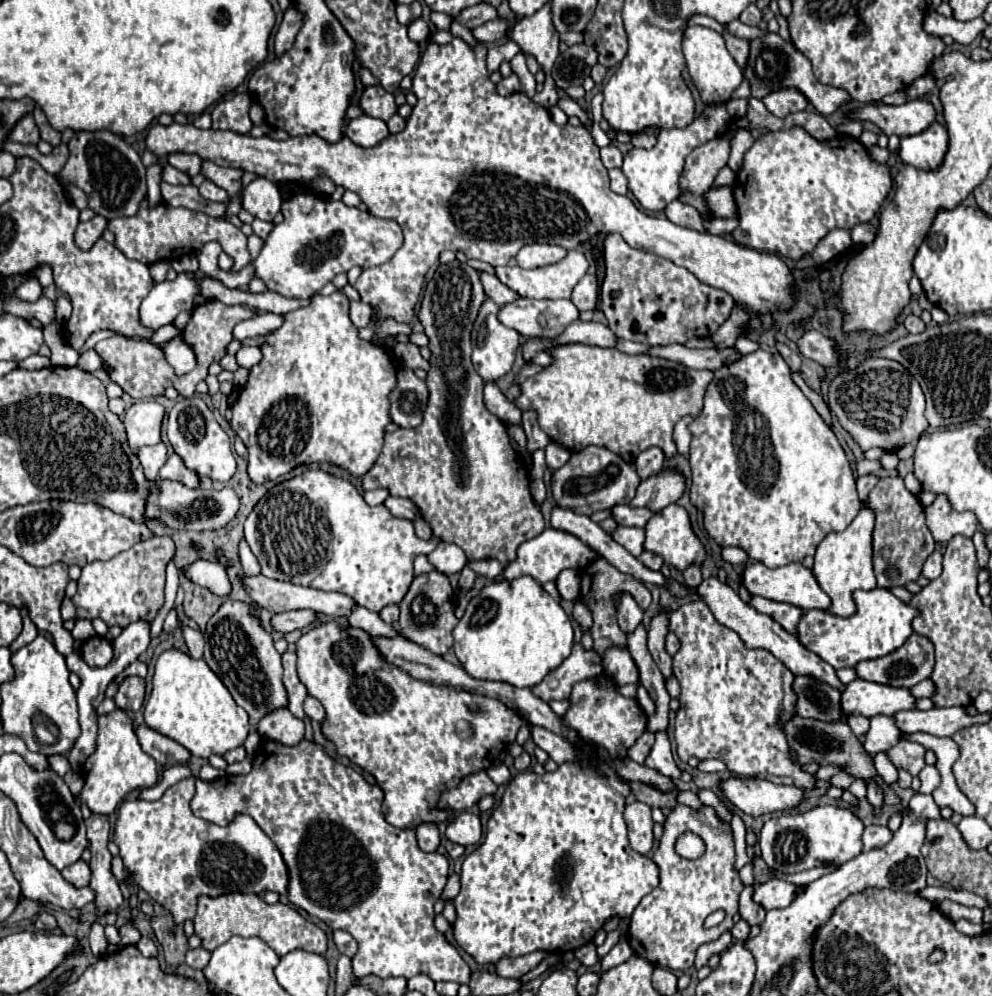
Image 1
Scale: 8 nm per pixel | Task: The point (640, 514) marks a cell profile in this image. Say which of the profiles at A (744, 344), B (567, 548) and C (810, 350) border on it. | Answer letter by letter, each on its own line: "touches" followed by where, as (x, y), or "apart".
A: apart
B: apart
C: apart

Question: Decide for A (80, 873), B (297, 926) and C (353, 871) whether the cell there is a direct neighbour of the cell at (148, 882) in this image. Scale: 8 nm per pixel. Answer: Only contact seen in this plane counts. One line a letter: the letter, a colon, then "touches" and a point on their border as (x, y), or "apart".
A: apart
B: touches (220, 895)
C: touches (255, 823)

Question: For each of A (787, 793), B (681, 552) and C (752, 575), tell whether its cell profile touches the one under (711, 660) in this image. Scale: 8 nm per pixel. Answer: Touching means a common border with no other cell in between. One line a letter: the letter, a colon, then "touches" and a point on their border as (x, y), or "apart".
A: touches (769, 780)
B: apart
C: apart

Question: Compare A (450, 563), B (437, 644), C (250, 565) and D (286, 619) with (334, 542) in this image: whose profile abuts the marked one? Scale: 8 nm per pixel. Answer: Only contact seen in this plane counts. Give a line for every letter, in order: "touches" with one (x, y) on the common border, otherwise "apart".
A: touches (435, 548)
B: touches (407, 590)
C: touches (253, 555)
D: apart

